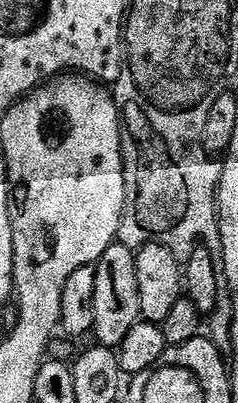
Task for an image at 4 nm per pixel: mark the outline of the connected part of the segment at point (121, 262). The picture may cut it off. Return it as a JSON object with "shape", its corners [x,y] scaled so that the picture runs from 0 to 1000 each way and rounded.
{"shape":[[[492,598],[462,608],[462,618],[445,618],[445,628],[429,628],[429,638],[395,660],[395,841],[424,861],[487,866],[529,836],[529,826],[546,826],[546,816],[563,816],[563,806],[597,792],[580,737],[571,623]]]}

